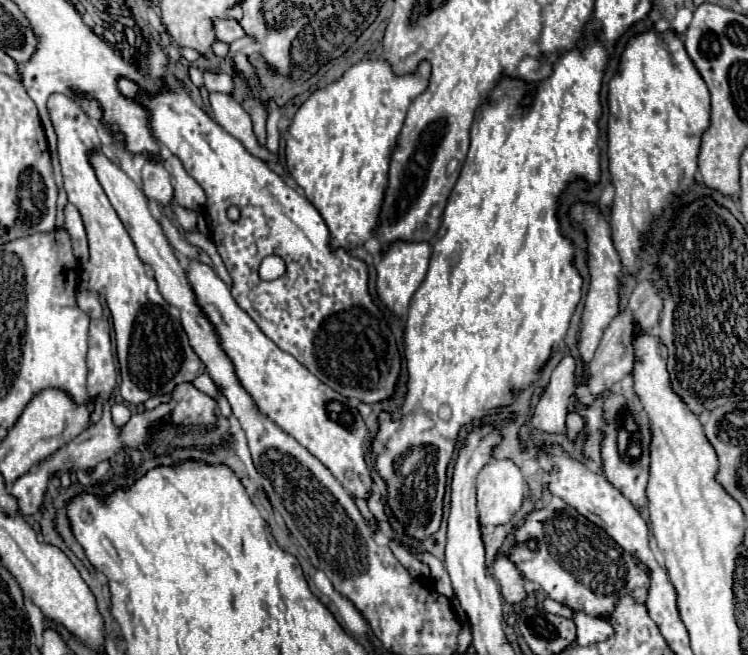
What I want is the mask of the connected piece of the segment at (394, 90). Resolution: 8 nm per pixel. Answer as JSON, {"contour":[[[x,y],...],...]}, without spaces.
{"contour":[[[383,59],[359,61],[347,69],[339,81],[315,91],[295,113],[285,135],[287,171],[327,223],[331,235],[329,245],[333,249],[343,247],[349,251],[373,235],[371,229],[375,229],[375,217],[379,217],[379,201],[383,201],[383,189],[387,187],[387,157],[391,157],[391,145],[395,145],[401,133],[411,101],[425,91],[427,79],[427,63],[421,63],[413,75],[395,77]]]}

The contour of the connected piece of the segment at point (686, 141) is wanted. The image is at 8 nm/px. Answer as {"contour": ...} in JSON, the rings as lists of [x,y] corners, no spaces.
{"contour":[[[653,27],[633,35],[619,59],[619,71],[609,81],[609,171],[615,185],[611,205],[613,243],[623,267],[633,273],[633,261],[641,249],[641,233],[661,215],[673,195],[683,193],[695,179],[701,135],[709,125],[709,89],[689,59],[681,35],[673,31],[657,33]]]}

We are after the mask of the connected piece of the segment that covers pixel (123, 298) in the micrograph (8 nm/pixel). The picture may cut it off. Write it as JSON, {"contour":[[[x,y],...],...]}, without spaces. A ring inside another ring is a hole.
{"contour":[[[59,93],[49,97],[47,111],[49,111],[49,119],[57,133],[57,157],[59,157],[65,191],[67,191],[69,203],[73,203],[79,209],[85,231],[87,231],[87,239],[89,239],[89,261],[83,263],[83,267],[81,267],[79,289],[91,289],[91,291],[97,291],[99,295],[103,295],[107,301],[107,307],[111,311],[117,357],[119,357],[119,367],[121,367],[121,397],[131,403],[143,403],[149,397],[159,397],[159,395],[171,393],[175,385],[179,385],[183,381],[193,381],[195,377],[205,373],[205,363],[197,357],[197,353],[189,345],[189,337],[183,331],[181,321],[179,321],[179,311],[169,311],[171,305],[159,293],[157,283],[153,279],[147,279],[129,233],[125,231],[125,227],[119,221],[111,203],[107,201],[103,187],[99,185],[99,181],[95,181],[95,173],[91,169],[91,163],[87,161],[87,153],[91,153],[91,149],[97,149],[101,145],[93,121],[79,109],[79,105],[73,99],[69,99],[67,95],[59,95]]]}

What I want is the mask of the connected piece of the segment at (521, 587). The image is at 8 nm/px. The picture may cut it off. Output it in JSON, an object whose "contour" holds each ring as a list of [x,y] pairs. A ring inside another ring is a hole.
{"contour":[[[497,553],[495,555],[491,571],[493,571],[493,579],[501,587],[501,595],[507,603],[515,605],[515,603],[521,603],[521,601],[527,599],[525,577],[517,569],[517,565],[509,559],[507,553]]]}

